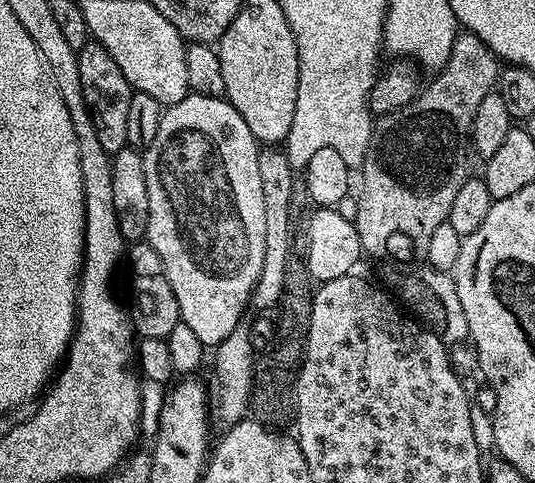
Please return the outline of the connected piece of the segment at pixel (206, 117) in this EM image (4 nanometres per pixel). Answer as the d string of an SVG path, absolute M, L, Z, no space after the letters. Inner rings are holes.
M188 93L179 103L171 103L163 110L162 120L160 121L160 129L156 129L156 137L152 141L150 147L145 148L142 160L144 161L144 177L148 181L148 229L146 230L146 239L152 245L152 249L156 249L156 253L162 262L162 269L166 272L166 280L172 285L172 293L176 293L176 301L178 302L178 313L181 322L188 325L188 329L192 329L192 333L196 333L196 337L200 337L203 348L213 349L218 346L220 341L224 341L224 337L228 337L228 333L232 333L232 329L236 329L243 322L242 314L246 311L246 303L251 302L254 294L254 286L260 277L260 267L264 265L264 192L260 189L260 165L258 164L258 152L260 144L258 140L252 137L252 129L248 129L248 125L244 125L244 117L240 117L240 113L236 113L236 109L225 97L217 99L211 95L196 95Z

